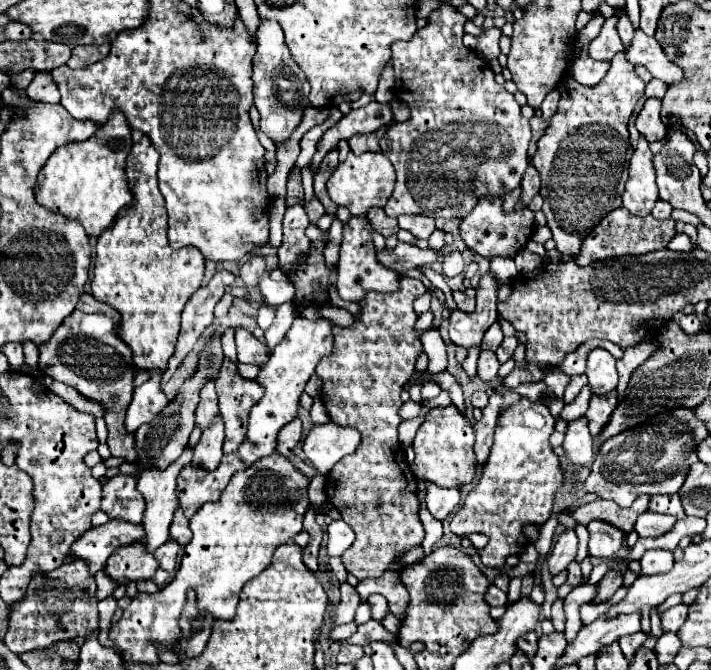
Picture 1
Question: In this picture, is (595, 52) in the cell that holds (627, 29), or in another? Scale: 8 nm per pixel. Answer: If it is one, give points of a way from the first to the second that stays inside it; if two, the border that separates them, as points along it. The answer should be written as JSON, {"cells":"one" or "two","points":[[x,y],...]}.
{"cells":"two","points":[[625,13],[621,14],[619,18],[617,18],[617,30],[620,39],[622,40],[622,43],[625,45],[625,48]]}

